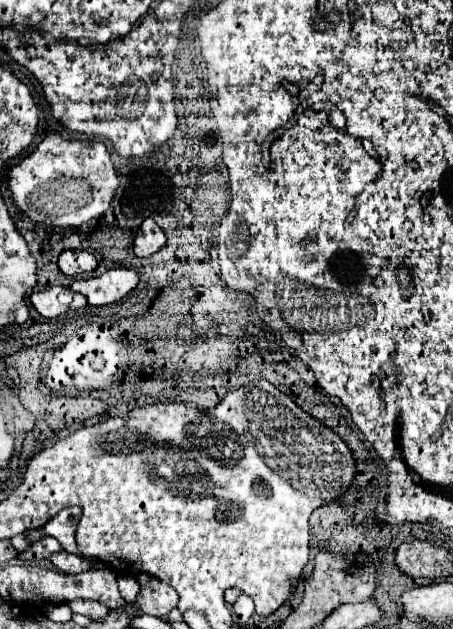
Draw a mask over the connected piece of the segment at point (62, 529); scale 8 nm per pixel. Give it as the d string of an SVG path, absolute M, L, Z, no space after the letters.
M68 506L68 508L60 510L60 512L56 514L56 518L50 520L42 530L44 530L44 536L56 538L66 552L76 554L76 556L80 556L82 560L94 564L94 562L98 562L98 560L80 554L78 544L76 544L76 526L78 526L78 520L80 520L80 512L82 512L82 510L80 510L78 506Z

